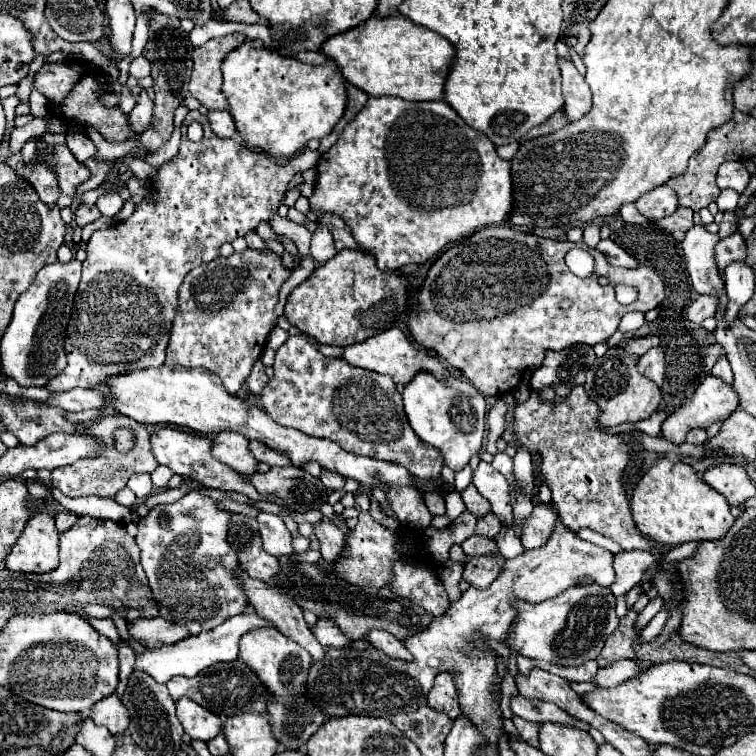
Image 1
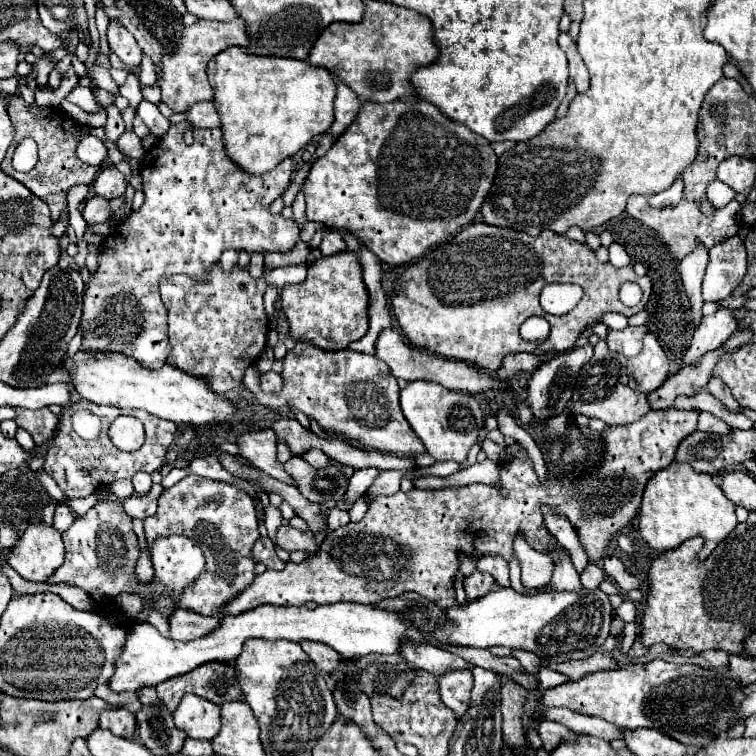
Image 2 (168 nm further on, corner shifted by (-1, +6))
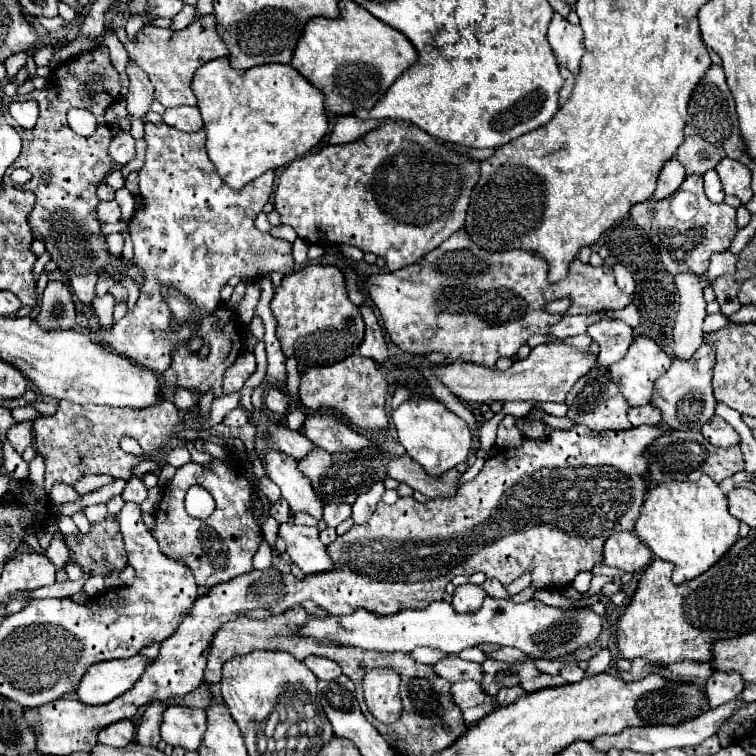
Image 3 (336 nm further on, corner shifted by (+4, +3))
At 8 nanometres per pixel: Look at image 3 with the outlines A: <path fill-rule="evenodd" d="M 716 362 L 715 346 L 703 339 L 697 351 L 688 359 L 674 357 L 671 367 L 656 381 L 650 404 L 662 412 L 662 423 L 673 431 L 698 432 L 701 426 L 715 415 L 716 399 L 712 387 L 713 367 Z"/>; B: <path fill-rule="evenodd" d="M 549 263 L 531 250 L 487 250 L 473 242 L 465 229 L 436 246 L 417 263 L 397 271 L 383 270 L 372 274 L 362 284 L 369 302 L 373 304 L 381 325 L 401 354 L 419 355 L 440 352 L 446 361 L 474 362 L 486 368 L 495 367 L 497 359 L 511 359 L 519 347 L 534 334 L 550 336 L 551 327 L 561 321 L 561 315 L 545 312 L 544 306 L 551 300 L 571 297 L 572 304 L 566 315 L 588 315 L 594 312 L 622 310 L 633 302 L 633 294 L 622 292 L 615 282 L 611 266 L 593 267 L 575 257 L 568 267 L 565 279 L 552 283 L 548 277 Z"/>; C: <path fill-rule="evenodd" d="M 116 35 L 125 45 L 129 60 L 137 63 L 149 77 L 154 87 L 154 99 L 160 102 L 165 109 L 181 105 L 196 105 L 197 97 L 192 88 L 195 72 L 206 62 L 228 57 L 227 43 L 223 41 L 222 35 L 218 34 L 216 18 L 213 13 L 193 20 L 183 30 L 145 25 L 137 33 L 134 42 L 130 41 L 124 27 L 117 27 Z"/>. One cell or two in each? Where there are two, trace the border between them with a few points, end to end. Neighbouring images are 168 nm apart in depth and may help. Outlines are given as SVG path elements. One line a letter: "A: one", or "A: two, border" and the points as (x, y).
A: one
B: one
C: one

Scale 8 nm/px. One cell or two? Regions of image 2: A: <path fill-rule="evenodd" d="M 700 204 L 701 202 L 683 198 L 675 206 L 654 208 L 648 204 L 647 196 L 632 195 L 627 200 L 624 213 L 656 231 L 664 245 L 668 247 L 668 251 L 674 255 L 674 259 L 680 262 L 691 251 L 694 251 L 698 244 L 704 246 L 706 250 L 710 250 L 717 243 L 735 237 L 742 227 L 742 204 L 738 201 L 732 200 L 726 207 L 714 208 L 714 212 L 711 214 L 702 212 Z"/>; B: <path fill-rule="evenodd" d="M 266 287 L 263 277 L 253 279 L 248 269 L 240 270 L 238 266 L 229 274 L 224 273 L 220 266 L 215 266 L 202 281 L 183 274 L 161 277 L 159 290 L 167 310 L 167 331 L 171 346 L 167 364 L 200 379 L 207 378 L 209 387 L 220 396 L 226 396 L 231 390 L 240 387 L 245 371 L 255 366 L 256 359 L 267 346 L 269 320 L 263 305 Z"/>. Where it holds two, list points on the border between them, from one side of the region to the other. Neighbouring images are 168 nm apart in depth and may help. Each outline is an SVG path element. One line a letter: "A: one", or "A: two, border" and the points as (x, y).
A: one
B: one

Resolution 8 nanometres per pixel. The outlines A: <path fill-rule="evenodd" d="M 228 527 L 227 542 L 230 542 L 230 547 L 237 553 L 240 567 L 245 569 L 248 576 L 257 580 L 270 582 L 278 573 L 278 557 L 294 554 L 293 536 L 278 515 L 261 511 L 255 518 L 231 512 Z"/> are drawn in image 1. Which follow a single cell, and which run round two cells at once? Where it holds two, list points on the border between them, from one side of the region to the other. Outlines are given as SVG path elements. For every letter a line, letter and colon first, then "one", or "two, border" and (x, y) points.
A: two, border (257, 518), (262, 548), (277, 558)

